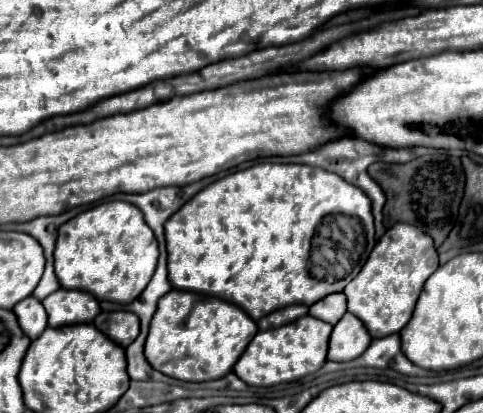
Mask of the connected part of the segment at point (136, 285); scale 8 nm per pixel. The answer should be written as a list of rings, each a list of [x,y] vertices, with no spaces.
[[[105,202],[93,206],[61,226],[61,234],[55,246],[55,274],[63,288],[85,290],[97,300],[109,300],[119,304],[131,304],[149,284],[157,268],[157,240],[153,230],[145,224],[141,210],[129,202]]]

